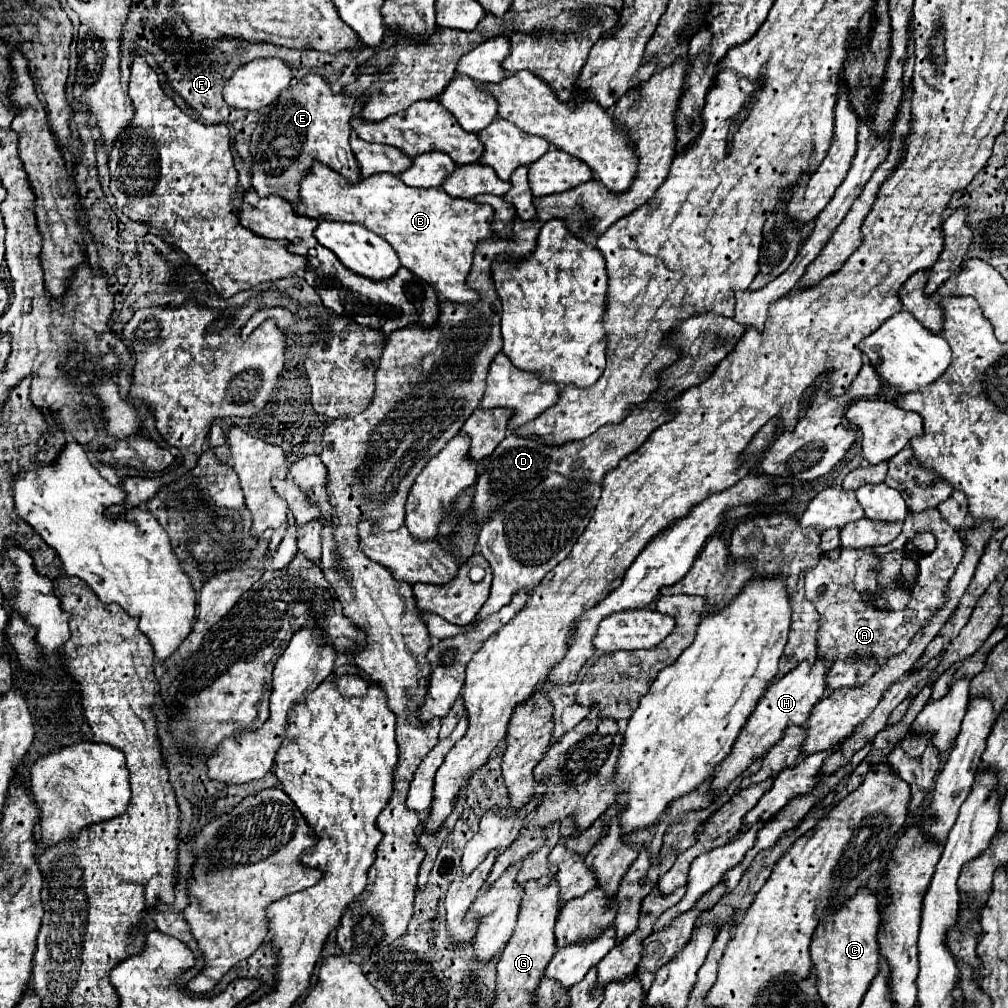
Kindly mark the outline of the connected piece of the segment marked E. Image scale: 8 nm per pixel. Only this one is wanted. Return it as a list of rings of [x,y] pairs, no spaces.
[[[306,75],[292,87],[280,93],[276,105],[270,105],[258,119],[252,133],[252,187],[260,197],[276,195],[290,203],[300,201],[300,181],[310,167],[320,161],[346,177],[350,183],[360,179],[360,167],[350,149],[350,119],[354,115],[356,97],[332,93],[320,75]]]

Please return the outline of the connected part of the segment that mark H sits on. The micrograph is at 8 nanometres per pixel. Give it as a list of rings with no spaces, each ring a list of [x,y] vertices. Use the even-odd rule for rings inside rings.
[[[818,659],[814,665],[798,665],[796,669],[792,669],[790,673],[786,673],[784,677],[780,677],[766,689],[766,693],[760,697],[756,709],[748,717],[748,723],[740,731],[736,745],[732,747],[732,753],[722,761],[718,773],[714,775],[714,779],[710,783],[712,797],[720,797],[720,793],[724,793],[724,789],[742,771],[746,771],[758,757],[764,757],[764,753],[768,753],[768,749],[774,747],[782,739],[784,731],[790,725],[804,725],[812,705],[816,701],[820,701],[826,691],[826,673],[828,673],[826,665],[828,663],[824,663],[824,659]]]

